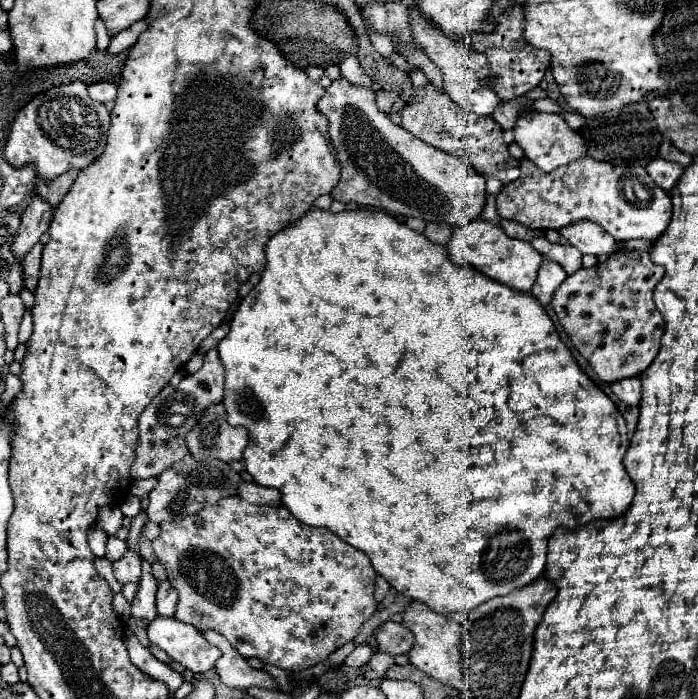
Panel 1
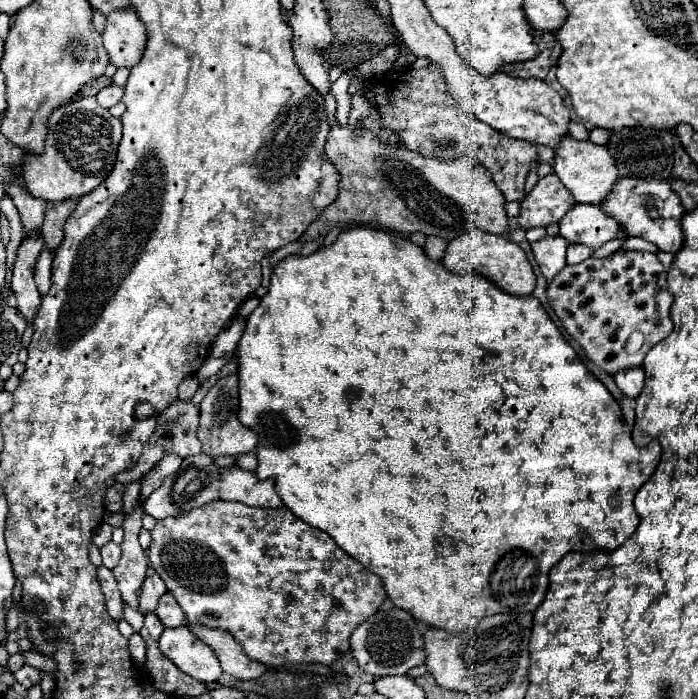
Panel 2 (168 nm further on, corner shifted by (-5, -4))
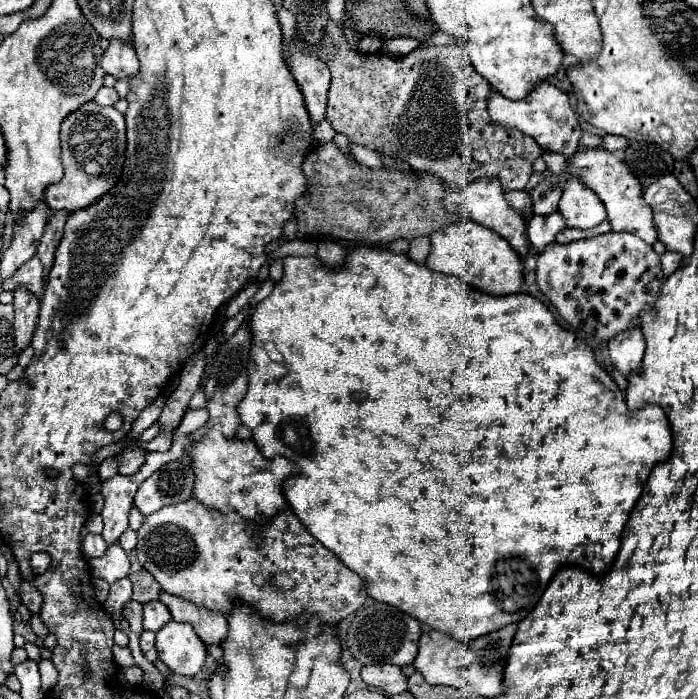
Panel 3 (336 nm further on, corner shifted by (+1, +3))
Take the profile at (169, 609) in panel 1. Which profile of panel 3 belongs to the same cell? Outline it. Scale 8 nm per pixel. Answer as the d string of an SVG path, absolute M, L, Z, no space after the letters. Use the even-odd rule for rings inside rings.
M158 599L158 601L150 601L148 605L144 605L144 629L150 631L158 631L162 629L168 621L170 621L170 613L168 607Z

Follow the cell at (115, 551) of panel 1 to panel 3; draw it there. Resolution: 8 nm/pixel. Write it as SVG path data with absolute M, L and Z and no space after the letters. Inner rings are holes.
M88 533L84 537L84 553L86 557L102 557L106 553L106 543L102 541L102 535L94 535L94 533Z

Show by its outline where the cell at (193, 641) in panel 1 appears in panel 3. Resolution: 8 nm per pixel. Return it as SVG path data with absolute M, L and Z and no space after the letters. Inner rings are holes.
M166 623L156 633L156 651L178 675L196 675L206 663L206 645L188 623Z

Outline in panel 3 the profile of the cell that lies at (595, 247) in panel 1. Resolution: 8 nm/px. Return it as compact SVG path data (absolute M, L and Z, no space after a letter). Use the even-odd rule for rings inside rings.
M570 177L564 185L562 199L558 203L558 213L564 217L566 227L592 229L606 219L606 209L602 201L582 185L578 177Z

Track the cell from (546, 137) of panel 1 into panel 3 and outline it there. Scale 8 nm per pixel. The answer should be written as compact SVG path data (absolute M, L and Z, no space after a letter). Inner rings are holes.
M602 147L578 149L572 157L566 159L566 173L576 175L590 191L594 191L600 197L600 201L608 211L608 221L612 225L612 231L628 231L644 239L648 245L652 245L658 239L656 229L652 229L654 227L652 209L642 201L642 185L614 153Z

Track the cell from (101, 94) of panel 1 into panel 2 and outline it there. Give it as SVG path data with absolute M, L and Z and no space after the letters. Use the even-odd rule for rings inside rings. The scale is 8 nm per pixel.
M108 86L108 88L102 88L98 94L96 94L96 100L100 106L104 108L112 108L114 104L118 104L122 100L122 94L124 90L118 88L118 86Z

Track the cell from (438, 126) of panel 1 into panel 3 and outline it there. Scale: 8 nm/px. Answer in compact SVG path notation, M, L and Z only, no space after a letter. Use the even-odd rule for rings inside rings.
M334 23L326 29L326 45L330 49L328 57L322 57L316 45L312 45L312 51L328 63L332 73L326 117L336 131L378 153L396 155L412 169L438 175L448 185L454 185L450 189L460 189L478 177L498 177L504 191L526 187L532 173L532 161L542 155L542 149L532 137L524 137L520 131L510 133L490 121L486 111L490 85L476 73L464 49L458 45L442 45L418 47L404 57L390 57L384 53L362 55L348 47L340 27Z

